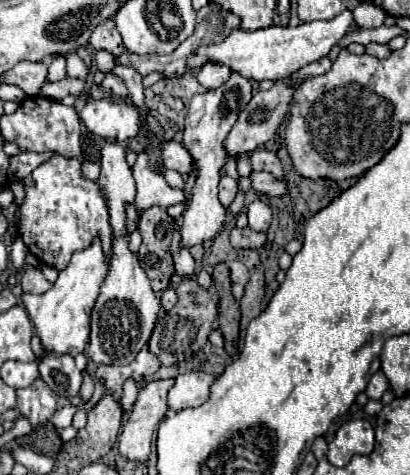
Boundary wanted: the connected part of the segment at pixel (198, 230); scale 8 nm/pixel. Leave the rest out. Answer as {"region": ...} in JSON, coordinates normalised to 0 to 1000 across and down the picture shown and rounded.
{"region":[[[563,152],[559,168],[539,177],[524,189],[480,198],[461,223],[461,236],[451,244],[451,278],[446,278],[446,303],[476,333],[480,354],[480,383],[471,396],[471,413],[456,429],[456,442],[446,446],[446,476],[441,476],[441,514],[466,522],[476,514],[495,514],[500,505],[515,505],[544,476],[549,463],[549,438],[539,434],[529,417],[529,387],[534,387],[534,358],[554,337],[544,295],[559,282],[563,265],[573,261],[583,236],[598,227],[598,219],[612,211],[612,168],[588,160],[583,152]]]}

